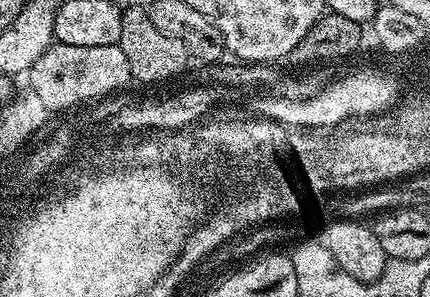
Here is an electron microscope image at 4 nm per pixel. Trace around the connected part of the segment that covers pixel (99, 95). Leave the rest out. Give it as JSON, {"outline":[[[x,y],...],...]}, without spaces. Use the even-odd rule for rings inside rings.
{"outline":[[[52,43],[44,54],[31,65],[27,73],[28,91],[34,91],[51,114],[77,110],[80,104],[88,105],[128,89],[133,80],[127,54],[120,44],[111,46],[67,46]]]}

